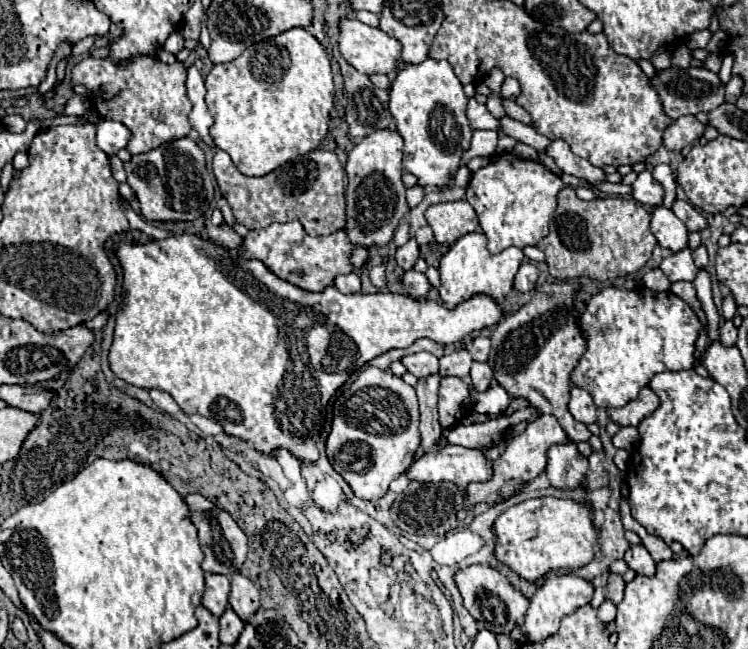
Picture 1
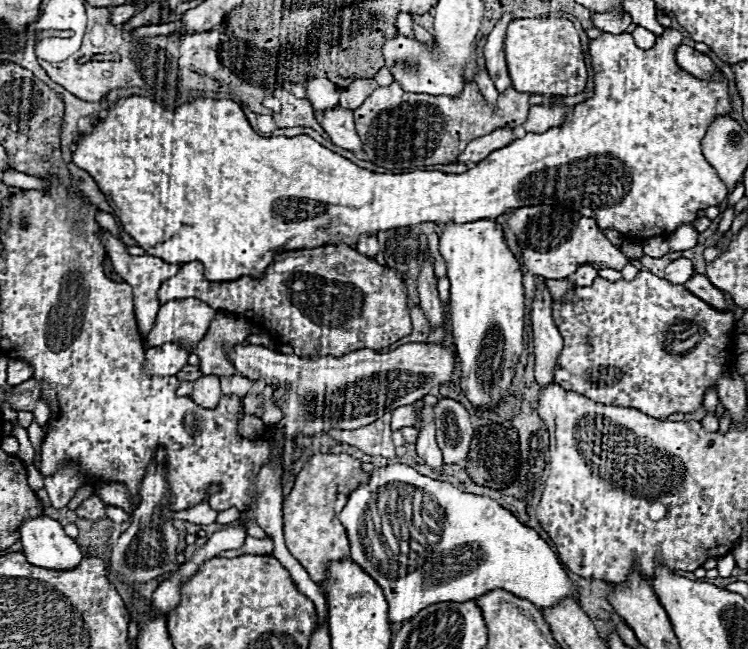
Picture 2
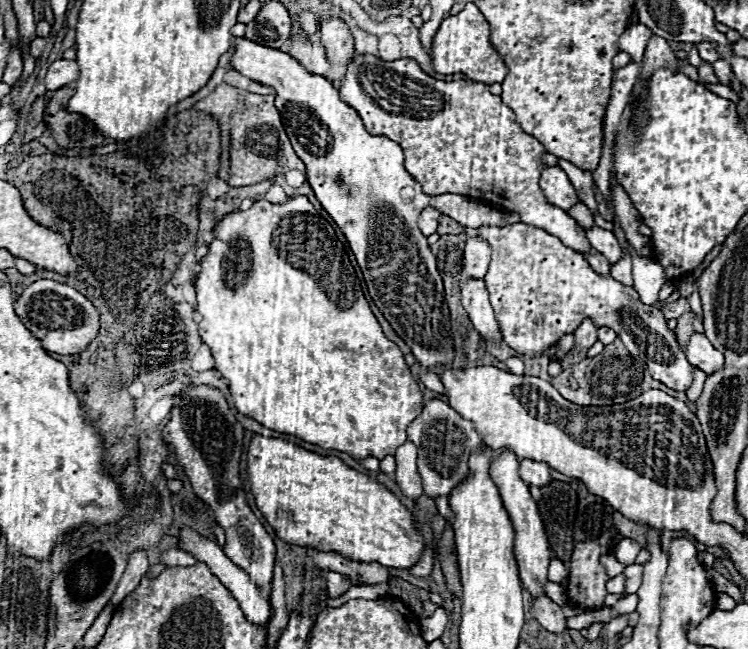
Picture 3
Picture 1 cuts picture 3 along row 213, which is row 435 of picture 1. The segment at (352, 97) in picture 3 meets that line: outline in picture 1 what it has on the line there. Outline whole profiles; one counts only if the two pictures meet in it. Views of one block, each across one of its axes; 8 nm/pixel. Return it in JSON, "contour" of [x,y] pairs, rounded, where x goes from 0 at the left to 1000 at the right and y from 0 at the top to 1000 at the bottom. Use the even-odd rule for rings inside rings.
{"contour":[[[722,641],[714,650],[709,650],[698,669],[679,672],[676,693],[663,709],[652,709],[658,721],[658,737],[652,743],[631,743],[628,749],[623,749],[620,780],[634,783],[636,777],[647,777],[647,773],[660,777],[684,767],[701,746],[711,743],[717,733],[722,733],[730,724],[730,693],[738,684],[749,684],[749,681],[757,681],[757,666],[749,659],[741,641]]]}

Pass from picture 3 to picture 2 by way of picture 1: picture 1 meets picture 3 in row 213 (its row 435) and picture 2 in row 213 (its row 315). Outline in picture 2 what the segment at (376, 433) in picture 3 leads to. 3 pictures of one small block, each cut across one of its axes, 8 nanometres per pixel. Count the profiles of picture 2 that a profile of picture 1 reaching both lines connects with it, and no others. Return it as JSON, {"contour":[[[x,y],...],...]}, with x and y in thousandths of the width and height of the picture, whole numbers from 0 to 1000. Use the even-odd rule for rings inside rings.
{"contour":[[[888,43],[885,52],[877,55],[877,68],[869,77],[856,77],[848,68],[845,52],[832,49],[832,52],[813,52],[805,49],[805,55],[789,62],[786,80],[791,89],[791,108],[794,108],[794,148],[770,160],[765,169],[757,173],[757,188],[751,194],[735,197],[727,206],[703,206],[701,213],[693,213],[682,219],[679,225],[660,231],[655,240],[642,247],[634,259],[618,265],[618,268],[591,268],[591,265],[543,265],[543,268],[503,268],[489,259],[481,259],[471,253],[468,247],[457,243],[455,237],[428,225],[422,216],[414,210],[364,210],[364,213],[348,213],[337,194],[332,191],[332,182],[326,179],[324,166],[313,154],[283,154],[283,151],[262,151],[257,157],[249,157],[238,163],[235,169],[225,169],[222,163],[193,151],[193,148],[166,148],[155,154],[147,166],[142,182],[134,182],[123,203],[107,206],[102,219],[102,231],[96,237],[96,250],[115,262],[152,320],[155,333],[163,339],[166,354],[195,385],[201,394],[211,394],[219,404],[227,407],[246,407],[257,401],[267,401],[273,407],[275,428],[281,435],[307,435],[321,425],[348,425],[353,416],[364,407],[366,388],[382,388],[382,385],[401,385],[401,382],[425,382],[433,376],[465,376],[473,379],[481,361],[495,361],[500,364],[508,354],[521,354],[521,351],[540,351],[561,342],[634,342],[634,339],[660,339],[671,327],[682,327],[698,317],[719,317],[719,314],[733,314],[733,317],[754,317],[759,324],[770,324],[781,333],[797,336],[799,348],[805,354],[821,351],[832,357],[837,367],[872,367],[872,364],[893,364],[898,361],[906,348],[928,342],[930,330],[936,324],[944,324],[947,317],[960,317],[971,302],[973,290],[965,284],[955,259],[944,250],[939,240],[939,213],[944,206],[944,197],[960,176],[976,176],[979,160],[976,160],[976,145],[973,145],[973,126],[965,126],[960,120],[957,126],[936,126],[925,114],[914,111],[904,99],[904,77],[909,71],[909,49],[901,43]]]}

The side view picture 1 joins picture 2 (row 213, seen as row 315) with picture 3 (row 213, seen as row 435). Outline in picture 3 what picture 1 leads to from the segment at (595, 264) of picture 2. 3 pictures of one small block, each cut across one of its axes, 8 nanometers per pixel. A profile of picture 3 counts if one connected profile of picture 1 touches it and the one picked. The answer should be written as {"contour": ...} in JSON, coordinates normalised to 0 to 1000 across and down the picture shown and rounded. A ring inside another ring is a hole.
{"contour":[[[773,311],[773,314],[767,314],[767,320],[762,320],[759,324],[759,330],[778,348],[778,351],[791,351],[794,348],[794,336],[791,336],[791,327],[778,314],[778,311]]]}

